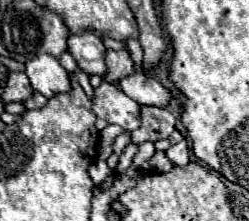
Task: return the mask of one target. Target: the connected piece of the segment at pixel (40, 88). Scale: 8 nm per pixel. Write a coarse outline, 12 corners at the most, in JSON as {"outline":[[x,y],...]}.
{"outline":[[40,54],[26,62],[34,92],[46,98],[70,88],[56,58]]}

